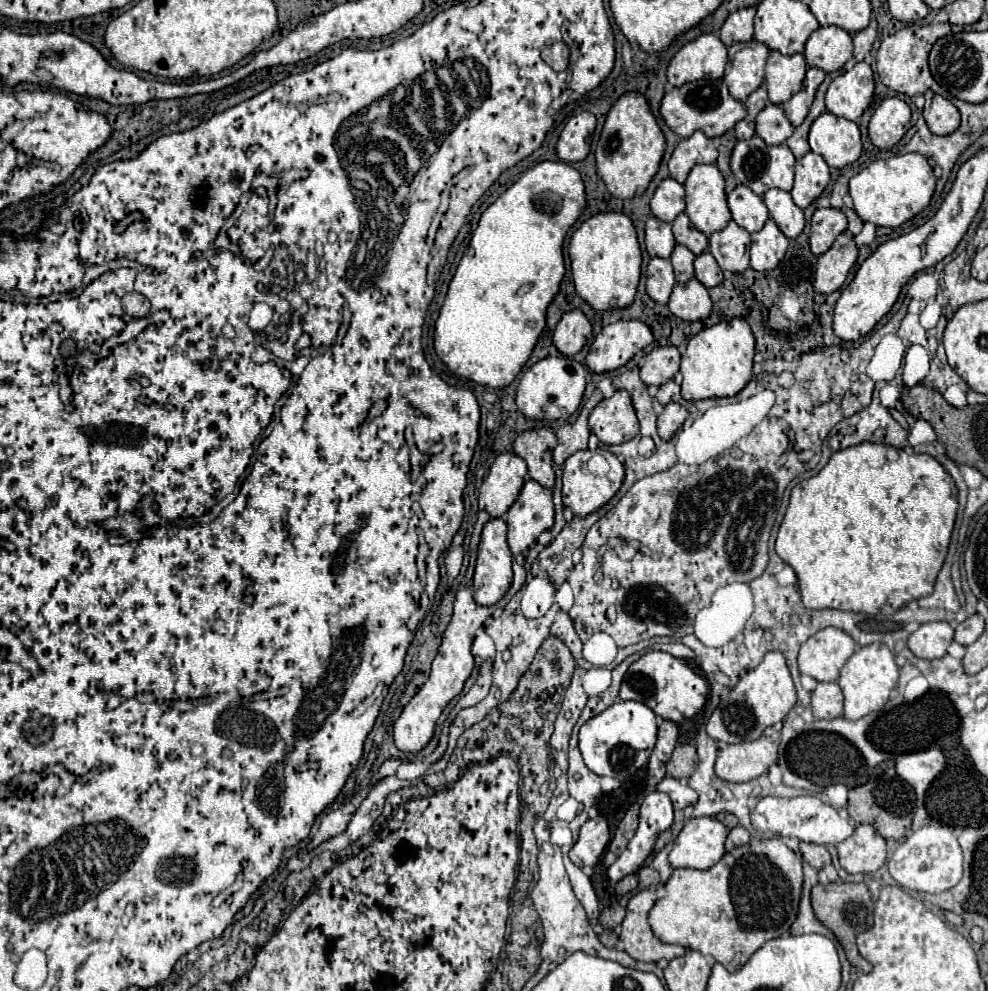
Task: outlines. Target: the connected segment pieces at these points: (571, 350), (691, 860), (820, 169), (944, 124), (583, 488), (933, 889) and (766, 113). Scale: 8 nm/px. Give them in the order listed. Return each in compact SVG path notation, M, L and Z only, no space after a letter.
M570 310L562 316L554 330L554 346L564 356L574 356L584 348L588 338L592 336L592 324L582 314L582 310Z
M692 818L678 834L670 852L672 868L712 868L724 854L728 830L716 818Z
M808 152L796 162L796 180L792 188L792 198L798 208L808 208L828 186L830 168L820 154Z
M928 90L924 94L926 98L926 106L924 106L924 120L928 124L928 128L934 132L934 134L952 134L958 126L960 126L960 112L958 108L942 98L940 94Z
M596 448L594 452L590 450L580 450L572 454L566 464L564 464L564 474L562 474L562 502L566 508L574 512L574 516L588 516L602 508L604 504L610 502L610 498L620 490L624 482L624 466L622 462L604 448Z
M924 826L910 834L898 850L892 854L890 862L892 878L906 890L940 894L956 886L962 878L962 848L948 826Z
M768 104L758 116L756 116L756 134L768 142L770 146L784 144L794 132L794 126L788 122L782 106Z

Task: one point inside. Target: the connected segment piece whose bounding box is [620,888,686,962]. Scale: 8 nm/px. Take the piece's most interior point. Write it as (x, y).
(635, 933)

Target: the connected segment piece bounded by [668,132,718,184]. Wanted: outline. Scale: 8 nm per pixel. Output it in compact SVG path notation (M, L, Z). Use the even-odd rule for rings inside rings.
M694 132L690 138L680 140L680 144L676 146L668 162L670 176L676 178L680 184L684 184L688 172L696 164L714 164L716 158L718 158L718 150L714 142L706 138L702 132Z

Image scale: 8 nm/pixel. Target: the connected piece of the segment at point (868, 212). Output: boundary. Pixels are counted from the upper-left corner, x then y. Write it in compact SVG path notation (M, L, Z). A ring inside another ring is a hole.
M916 152L892 156L888 160L876 160L860 174L850 178L850 196L854 200L854 210L858 212L858 216L864 222L892 228L922 212L930 204L934 188L936 176L932 172L932 166L928 164L928 158Z

